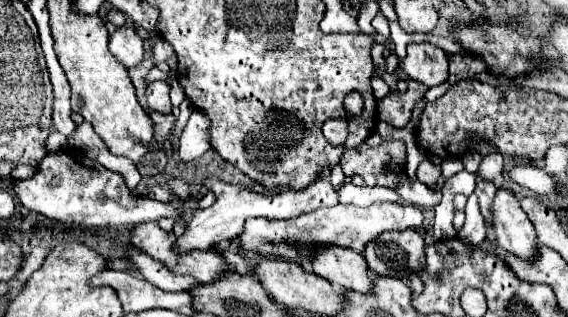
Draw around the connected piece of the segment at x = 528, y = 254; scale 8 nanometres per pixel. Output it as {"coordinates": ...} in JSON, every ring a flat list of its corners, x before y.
{"coordinates":[[500,188,496,192,492,204,492,216,498,246,528,262,538,256,536,228,528,220,526,212,520,208,520,202,514,198,510,190]]}

